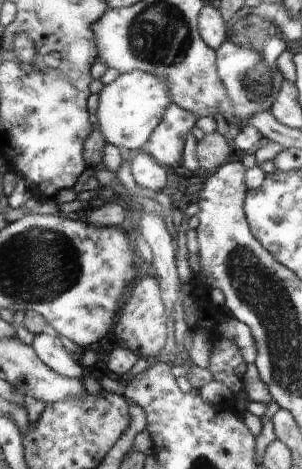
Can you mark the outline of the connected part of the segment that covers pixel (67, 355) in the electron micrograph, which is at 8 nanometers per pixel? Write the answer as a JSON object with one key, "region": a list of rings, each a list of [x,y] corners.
{"region":[[[38,334],[32,342],[32,347],[39,360],[42,360],[59,376],[76,379],[83,375],[79,364],[75,364],[73,360],[73,354],[63,346],[55,334]]]}

